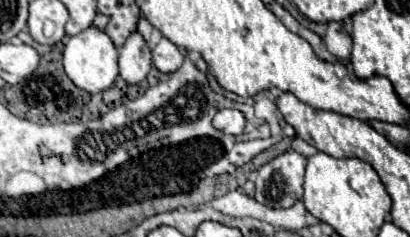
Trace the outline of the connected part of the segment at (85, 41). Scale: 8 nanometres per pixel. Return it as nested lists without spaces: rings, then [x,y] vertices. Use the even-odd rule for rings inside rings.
[[[90,25],[74,37],[66,39],[64,45],[64,69],[72,83],[88,93],[100,93],[108,89],[118,77],[118,49],[112,39],[98,27]]]

